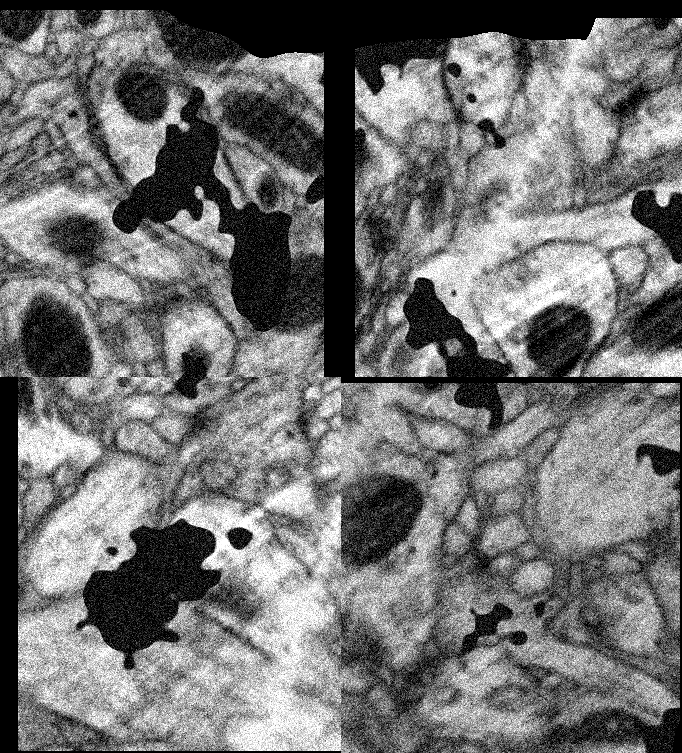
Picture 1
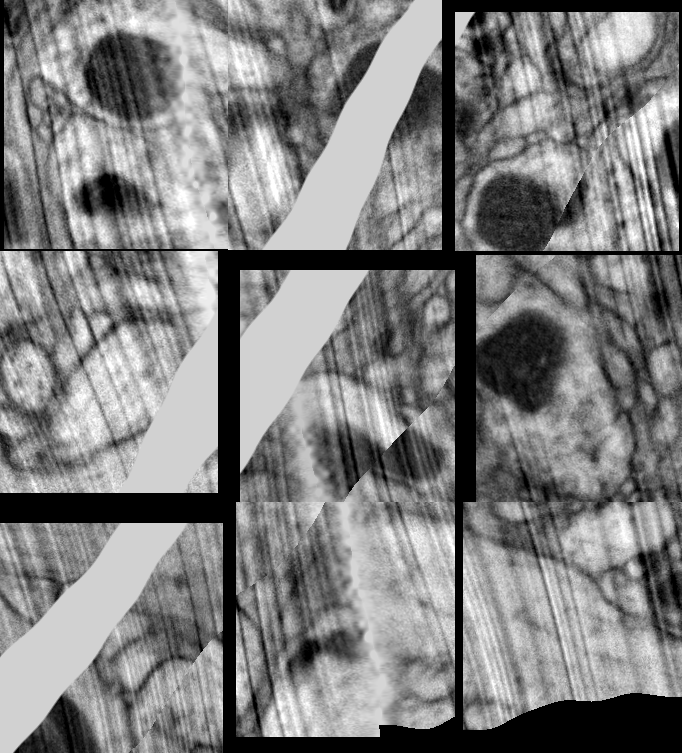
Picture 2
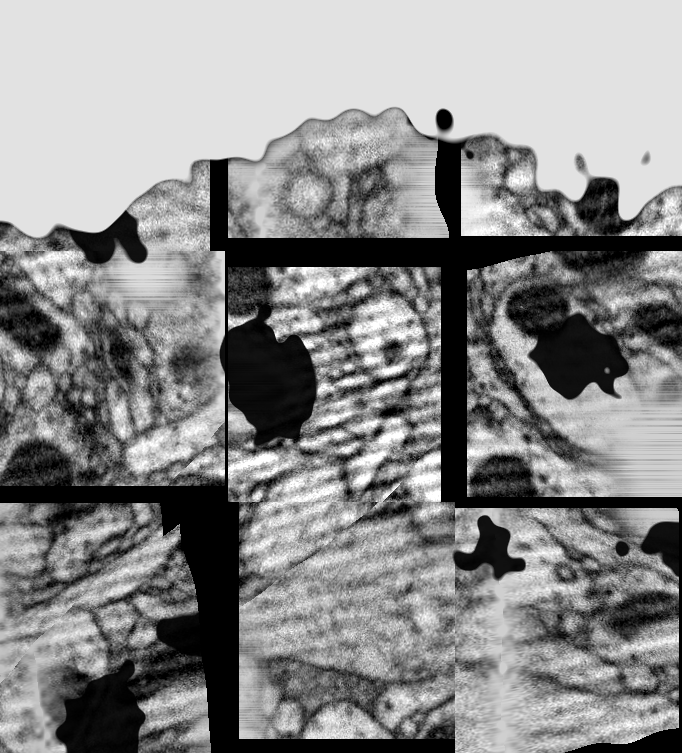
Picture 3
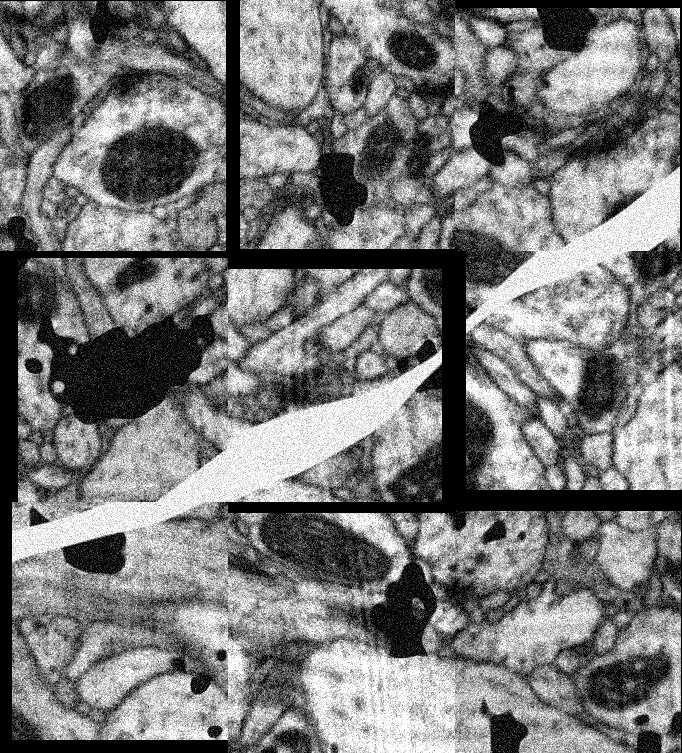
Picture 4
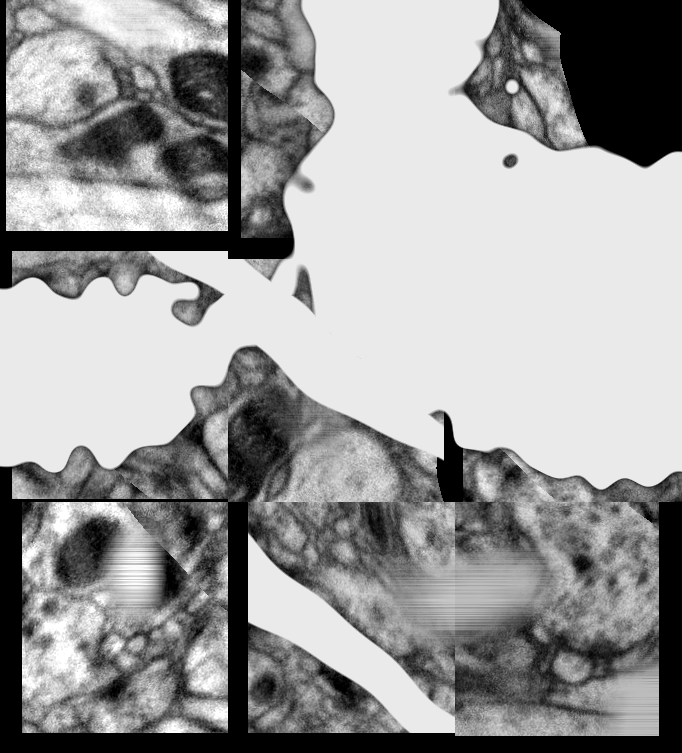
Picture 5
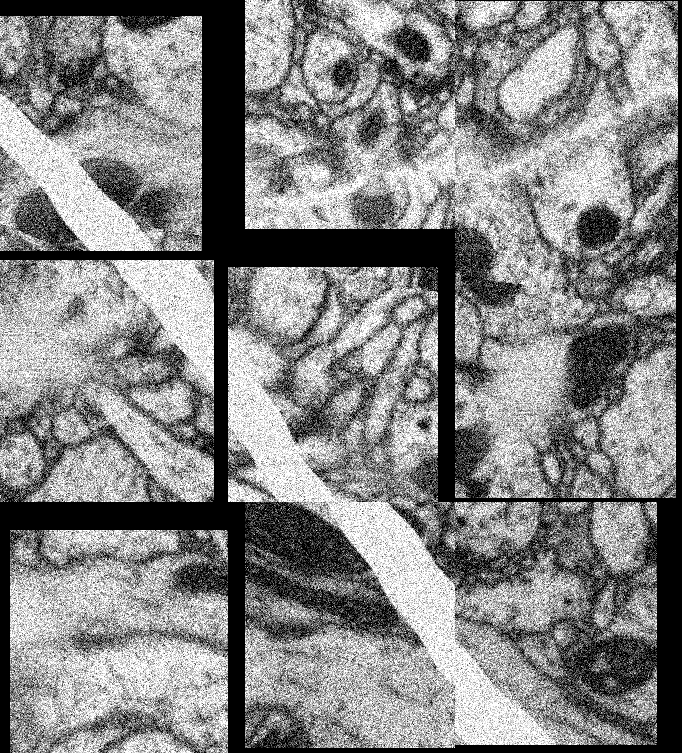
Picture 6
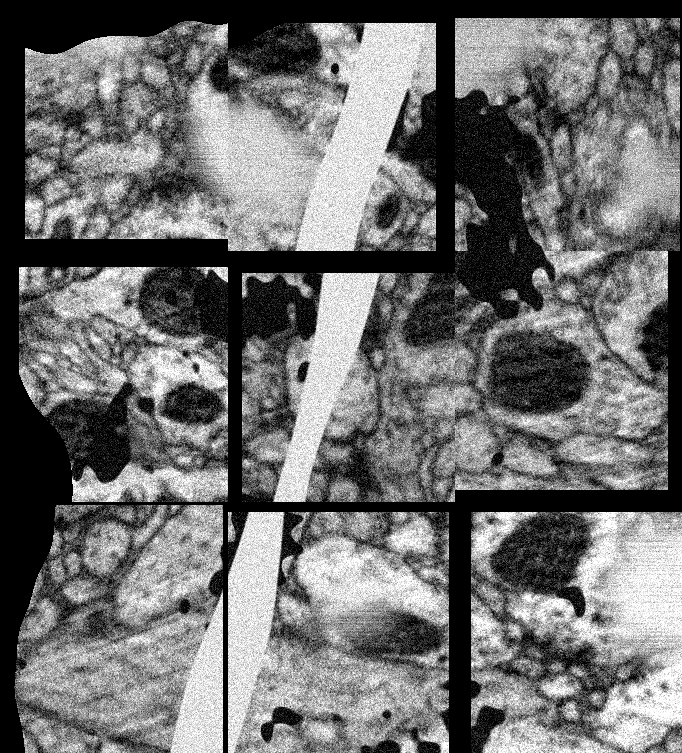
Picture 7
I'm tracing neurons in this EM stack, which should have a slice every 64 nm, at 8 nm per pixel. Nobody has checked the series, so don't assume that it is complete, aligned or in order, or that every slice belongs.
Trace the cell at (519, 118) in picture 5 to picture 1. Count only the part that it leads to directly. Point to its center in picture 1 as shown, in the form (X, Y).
(594, 131)

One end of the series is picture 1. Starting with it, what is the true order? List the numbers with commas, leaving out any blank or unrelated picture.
1, 3, 7, 2, 4, 6, 5

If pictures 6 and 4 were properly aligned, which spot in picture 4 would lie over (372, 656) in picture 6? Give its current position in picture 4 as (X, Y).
(386, 674)

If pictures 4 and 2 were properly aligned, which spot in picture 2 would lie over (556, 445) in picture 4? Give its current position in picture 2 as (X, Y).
(624, 361)

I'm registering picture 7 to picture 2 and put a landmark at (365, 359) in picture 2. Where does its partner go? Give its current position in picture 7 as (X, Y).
(368, 524)

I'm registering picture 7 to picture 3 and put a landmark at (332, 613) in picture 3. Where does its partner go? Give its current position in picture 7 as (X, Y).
(167, 699)

